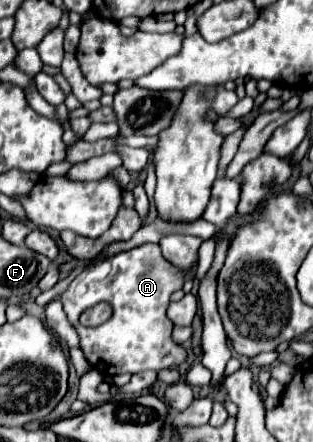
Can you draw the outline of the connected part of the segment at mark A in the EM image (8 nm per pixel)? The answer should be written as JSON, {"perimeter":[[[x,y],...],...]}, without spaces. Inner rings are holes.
{"perimeter":[[[143,244],[133,250],[121,252],[109,258],[109,264],[111,270],[103,280],[89,282],[85,280],[83,272],[61,296],[65,314],[79,334],[79,344],[87,362],[107,378],[123,372],[159,372],[163,368],[177,368],[179,364],[183,364],[187,360],[187,350],[171,336],[173,324],[171,320],[167,320],[167,308],[171,302],[169,296],[175,290],[183,288],[187,272],[175,268],[167,258],[163,258],[157,244]],[[101,300],[113,306],[113,316],[97,328],[83,328],[79,324],[81,312]]]}

